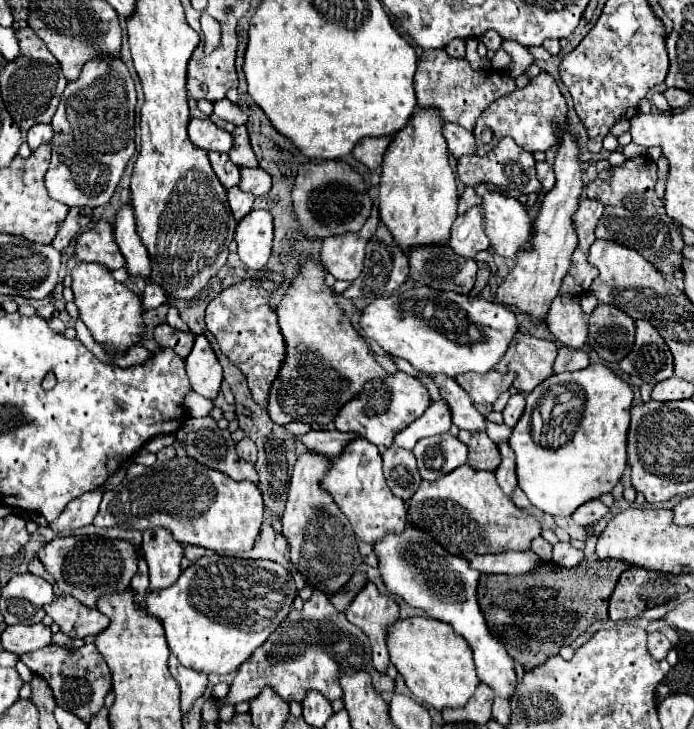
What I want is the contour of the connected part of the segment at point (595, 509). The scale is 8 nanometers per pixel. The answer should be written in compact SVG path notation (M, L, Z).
M593 499L589 503L583 503L571 517L575 523L579 525L595 525L599 519L603 519L605 515L609 513L609 509L599 501L599 499Z

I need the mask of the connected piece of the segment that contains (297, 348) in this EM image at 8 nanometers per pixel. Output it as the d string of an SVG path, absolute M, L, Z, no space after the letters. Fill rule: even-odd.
M307 261L301 265L301 273L295 281L291 281L285 299L277 305L279 315L279 327L287 343L287 357L283 361L283 369L279 371L277 381L273 383L271 397L269 397L269 417L277 425L285 425L291 421L303 421L303 423L321 423L331 425L337 411L353 397L357 397L363 389L363 383L369 379L383 379L385 371L377 365L377 361L367 351L367 341L359 337L359 333L353 329L351 321L345 317L343 309L337 305L333 291L325 285L325 269L321 263Z

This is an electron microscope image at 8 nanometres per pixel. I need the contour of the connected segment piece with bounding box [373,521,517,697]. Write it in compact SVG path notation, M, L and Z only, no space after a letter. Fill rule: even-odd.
M409 521L403 533L383 535L373 545L373 551L379 559L379 573L385 587L413 609L449 623L455 635L463 637L471 647L479 679L493 687L495 695L511 697L517 685L513 659L509 659L505 647L489 633L489 627L477 603L477 583L481 573L477 569L471 569L469 561L443 551L443 547L427 531L413 527L413 523Z

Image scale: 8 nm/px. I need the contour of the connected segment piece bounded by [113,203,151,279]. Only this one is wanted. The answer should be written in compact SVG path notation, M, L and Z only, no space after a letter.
M125 203L117 215L115 215L115 225L113 225L113 231L115 231L115 241L127 261L127 271L133 273L133 275L141 275L143 279L149 277L151 269L151 261L149 261L149 255L147 255L147 249L145 245L141 243L137 231L135 231L135 215L133 215L133 207L129 203Z

